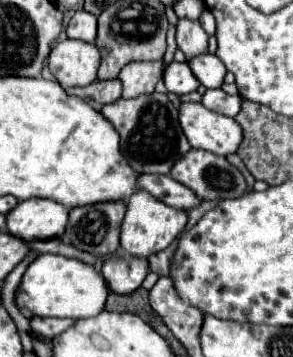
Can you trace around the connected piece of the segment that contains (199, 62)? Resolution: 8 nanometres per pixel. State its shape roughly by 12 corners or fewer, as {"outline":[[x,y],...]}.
{"outline":[[218,56],[188,60],[192,74],[206,88],[222,86],[226,66]]}

